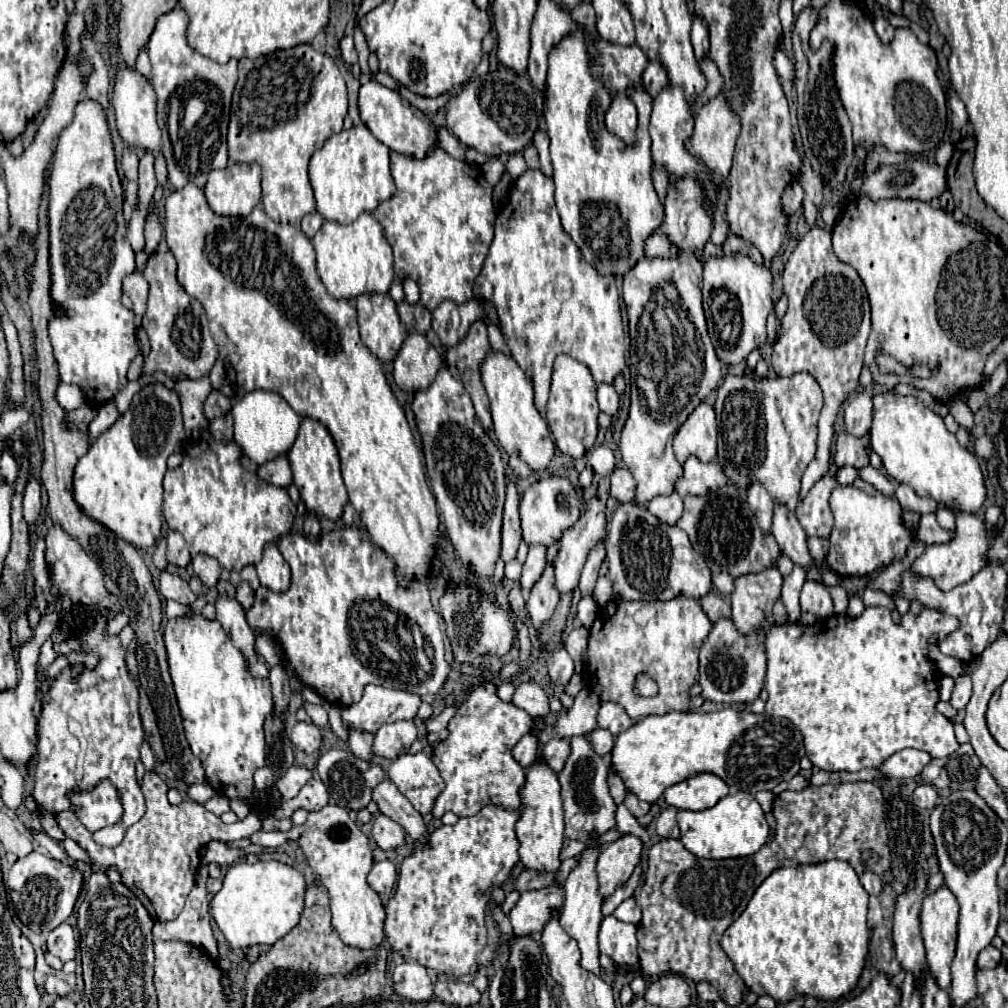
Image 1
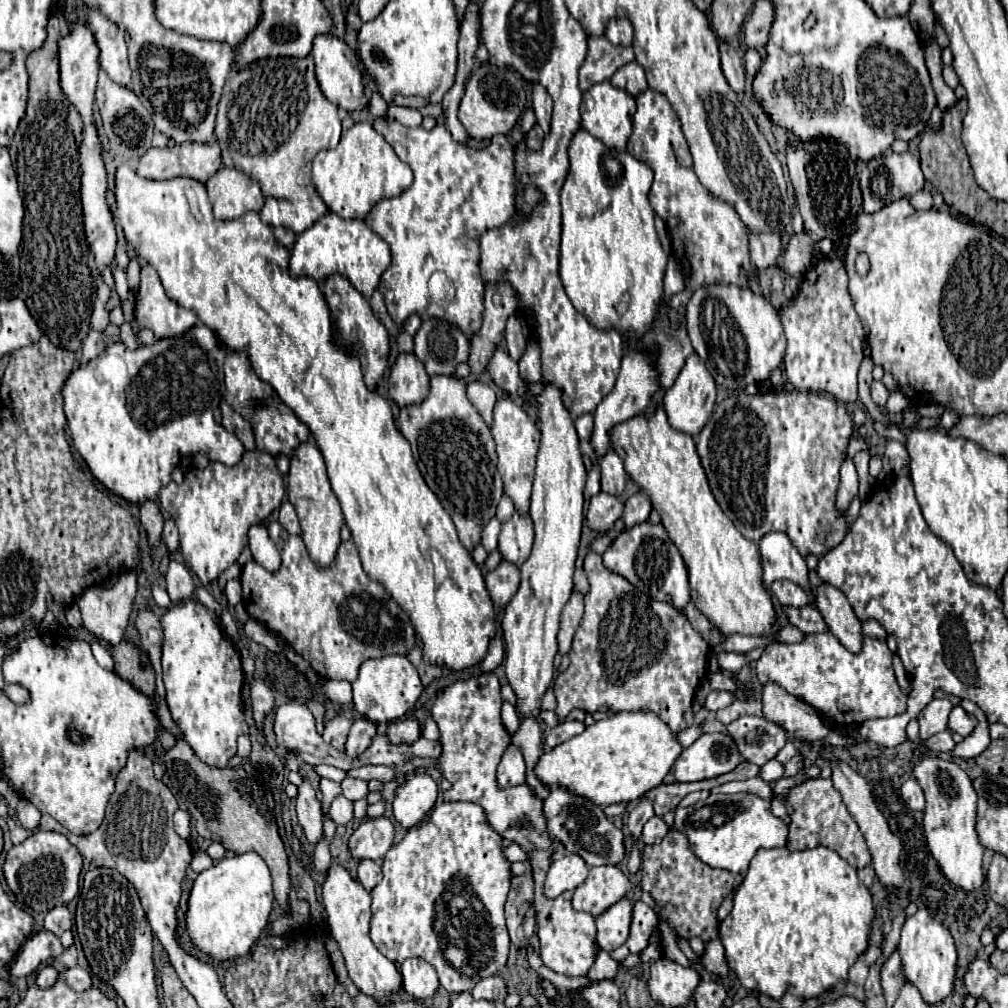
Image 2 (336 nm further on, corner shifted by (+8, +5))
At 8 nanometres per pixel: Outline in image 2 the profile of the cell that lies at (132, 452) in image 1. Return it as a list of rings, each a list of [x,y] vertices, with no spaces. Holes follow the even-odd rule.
[[[198,324],[194,326],[192,330],[188,330],[182,338],[166,338],[166,340],[158,340],[156,344],[152,346],[140,346],[136,350],[128,350],[122,342],[116,342],[116,344],[110,344],[104,348],[104,352],[94,358],[92,362],[88,362],[86,366],[80,366],[76,372],[70,374],[70,378],[66,380],[64,388],[62,388],[62,396],[64,396],[64,414],[66,414],[66,420],[68,420],[68,428],[70,428],[70,436],[72,436],[72,442],[76,446],[76,450],[80,452],[80,456],[84,458],[84,462],[88,464],[90,472],[94,474],[94,478],[104,484],[106,490],[114,492],[116,496],[124,498],[126,502],[130,504],[144,504],[148,500],[156,500],[158,492],[162,486],[166,486],[171,481],[172,468],[174,468],[174,452],[180,454],[182,448],[188,448],[192,450],[192,454],[196,452],[204,452],[208,454],[210,460],[218,460],[218,462],[224,462],[226,466],[236,466],[240,462],[240,458],[244,456],[244,444],[234,436],[234,434],[228,434],[222,426],[218,426],[214,422],[214,408],[218,408],[220,400],[222,400],[222,388],[224,388],[224,374],[222,374],[222,364],[224,364],[224,350],[222,350],[222,344],[220,340],[216,338],[216,334],[212,334],[212,330],[208,330],[208,326],[204,324]]]

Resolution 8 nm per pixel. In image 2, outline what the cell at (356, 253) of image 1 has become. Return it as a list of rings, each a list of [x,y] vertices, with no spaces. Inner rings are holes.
[[[326,212],[312,228],[298,234],[290,256],[290,274],[308,276],[316,282],[324,282],[332,274],[342,274],[360,290],[360,294],[364,294],[364,298],[370,298],[378,288],[380,274],[388,268],[388,262],[388,244],[364,220],[344,220],[334,212]]]

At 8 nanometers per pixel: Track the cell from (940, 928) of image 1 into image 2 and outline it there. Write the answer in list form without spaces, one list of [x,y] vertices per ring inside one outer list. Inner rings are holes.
[[[918,908],[916,914],[908,916],[902,926],[902,940],[898,946],[898,952],[902,956],[904,976],[908,982],[912,982],[924,1002],[936,1004],[944,1000],[954,986],[954,974],[956,974],[956,944],[950,928],[940,922],[928,908]]]

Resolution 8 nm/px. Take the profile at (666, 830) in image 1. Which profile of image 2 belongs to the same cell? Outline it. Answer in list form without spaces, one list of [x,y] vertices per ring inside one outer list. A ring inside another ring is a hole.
[[[652,816],[646,824],[644,824],[644,830],[642,830],[642,840],[644,844],[656,844],[660,842],[666,834],[668,834],[668,826],[666,822],[660,818],[660,816]]]

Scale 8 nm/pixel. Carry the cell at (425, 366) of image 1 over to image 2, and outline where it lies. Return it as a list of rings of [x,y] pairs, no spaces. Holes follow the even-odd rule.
[[[402,352],[390,368],[390,398],[400,408],[420,404],[428,396],[428,380],[424,364],[414,354]]]

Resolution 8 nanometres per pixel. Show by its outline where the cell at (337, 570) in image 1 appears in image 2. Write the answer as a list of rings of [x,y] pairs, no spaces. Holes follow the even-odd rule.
[[[270,522],[268,532],[270,532],[270,538],[280,548],[282,566],[280,566],[278,574],[266,572],[256,562],[248,562],[244,566],[242,576],[240,576],[244,608],[250,616],[254,616],[258,622],[262,622],[272,634],[278,634],[280,638],[284,638],[284,642],[290,648],[294,648],[298,654],[302,654],[314,666],[314,670],[318,672],[320,678],[354,682],[362,662],[366,662],[370,658],[390,656],[390,654],[400,654],[400,656],[410,654],[410,650],[416,646],[416,632],[414,632],[414,626],[410,624],[408,614],[388,596],[388,592],[384,590],[384,586],[380,582],[374,582],[364,574],[356,546],[352,540],[340,544],[332,566],[320,568],[312,562],[302,536],[288,534],[280,526],[280,522]],[[312,640],[316,640],[316,644],[320,640],[320,654],[322,654],[320,662],[316,662],[308,656],[308,646],[312,644]]]

